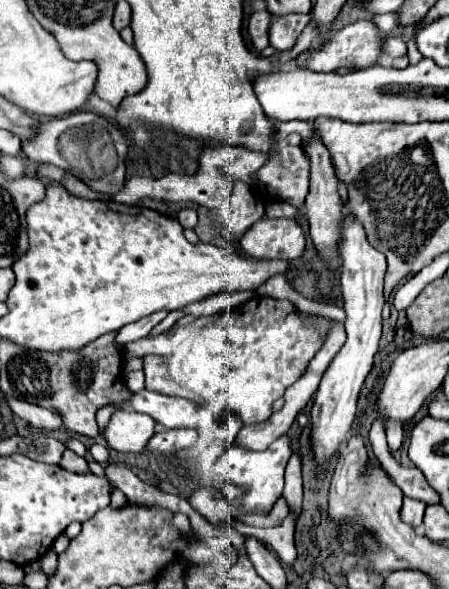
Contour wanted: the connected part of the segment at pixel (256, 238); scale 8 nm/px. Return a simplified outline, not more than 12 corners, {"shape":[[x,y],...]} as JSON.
{"shape":[[261,219],[241,237],[253,259],[299,259],[297,219]]}

